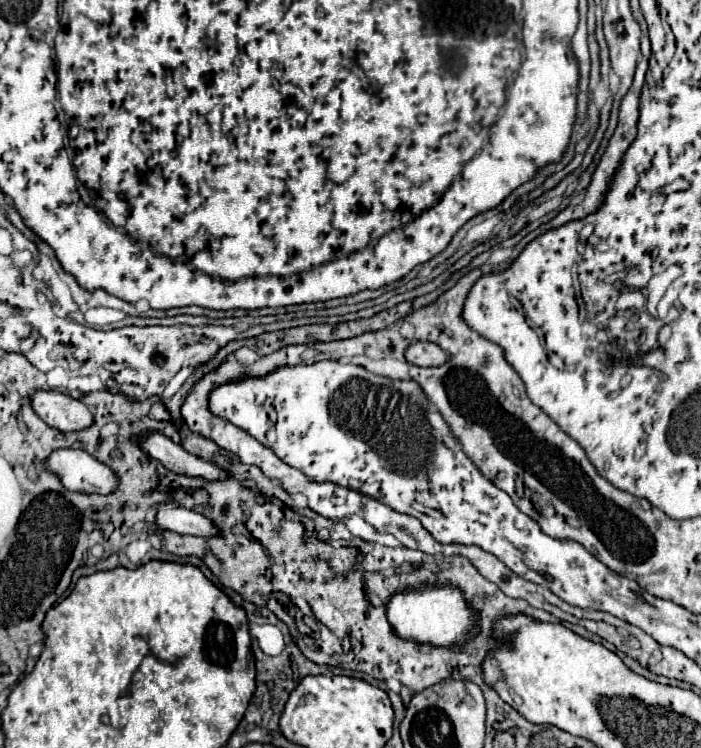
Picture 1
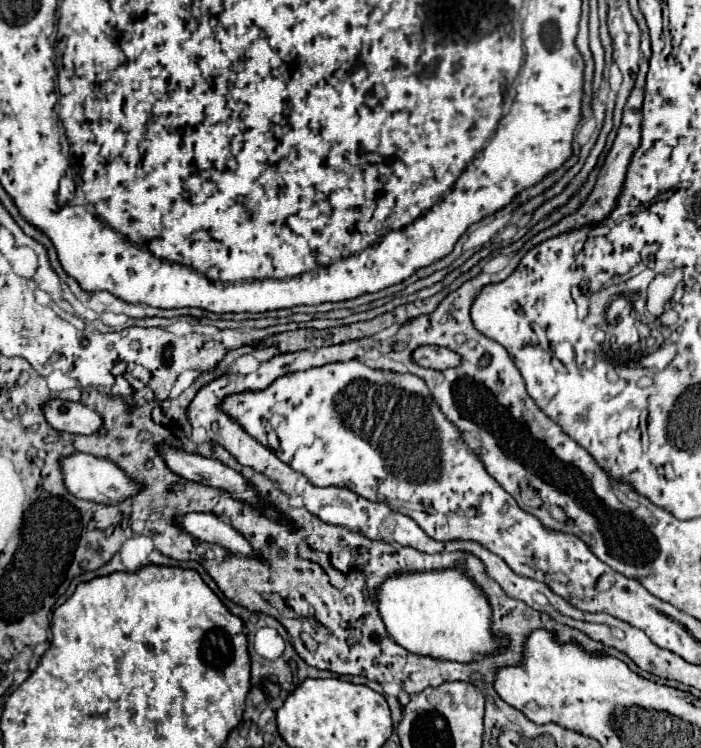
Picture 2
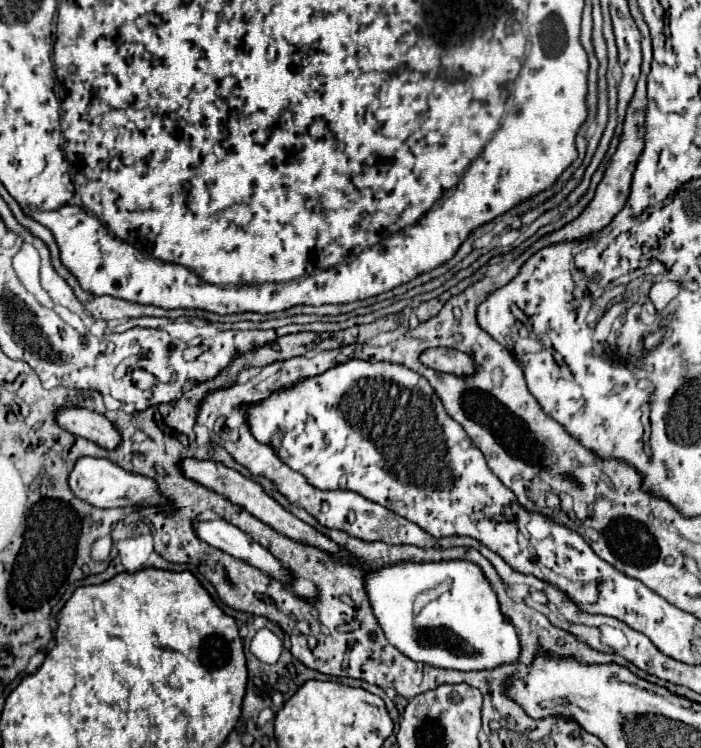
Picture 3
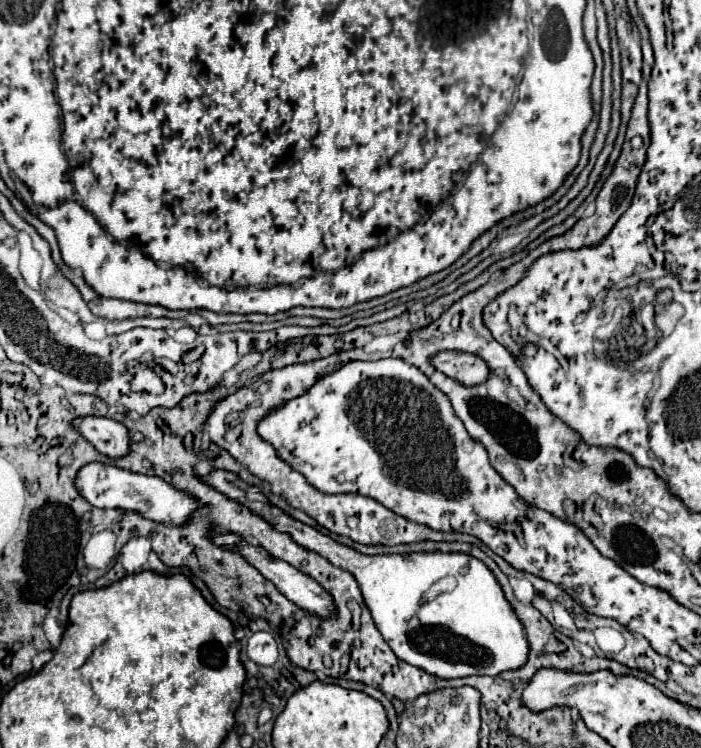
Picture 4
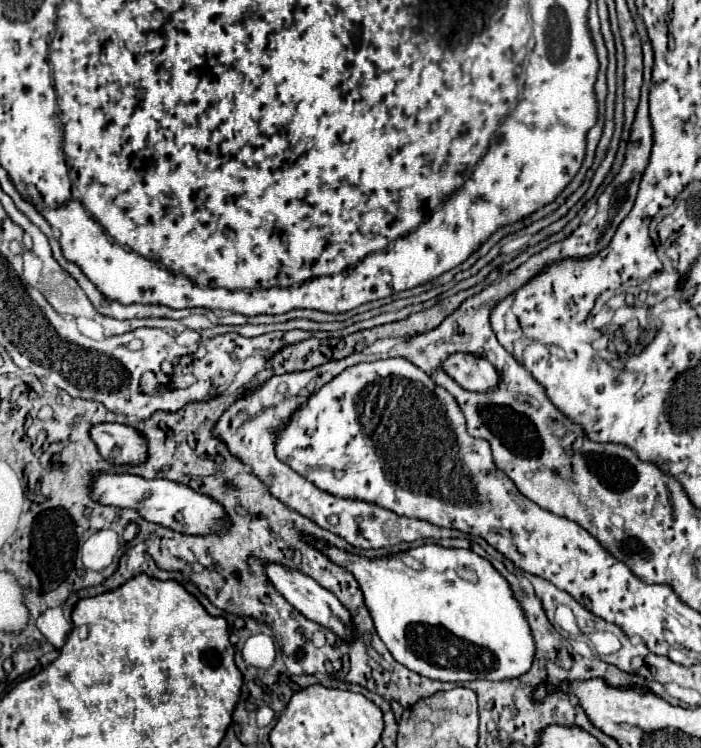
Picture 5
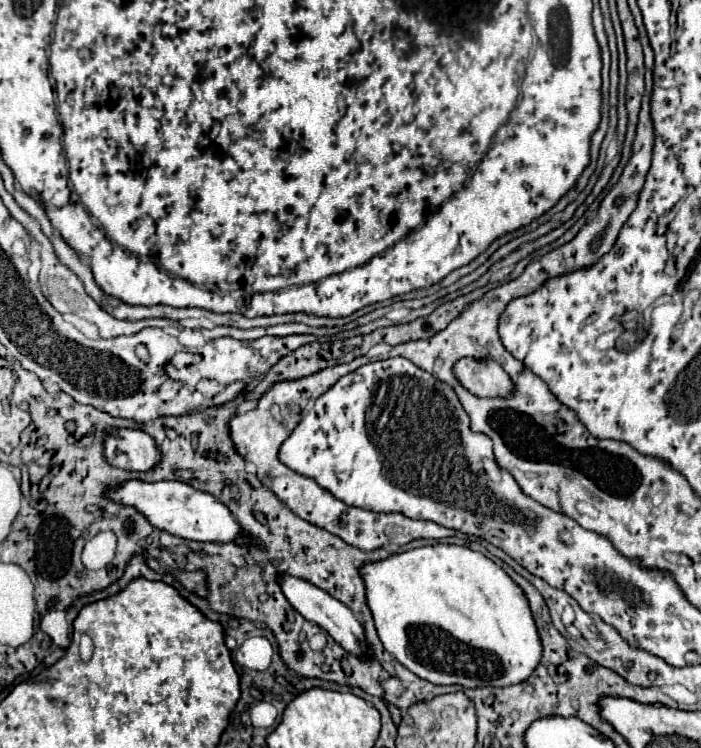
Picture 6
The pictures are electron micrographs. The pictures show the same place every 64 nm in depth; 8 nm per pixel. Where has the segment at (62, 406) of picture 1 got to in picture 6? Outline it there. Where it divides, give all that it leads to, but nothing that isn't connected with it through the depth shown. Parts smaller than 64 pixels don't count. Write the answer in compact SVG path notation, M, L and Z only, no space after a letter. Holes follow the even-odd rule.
M112 430L104 440L104 454L112 466L134 472L148 472L162 460L154 438L142 430Z

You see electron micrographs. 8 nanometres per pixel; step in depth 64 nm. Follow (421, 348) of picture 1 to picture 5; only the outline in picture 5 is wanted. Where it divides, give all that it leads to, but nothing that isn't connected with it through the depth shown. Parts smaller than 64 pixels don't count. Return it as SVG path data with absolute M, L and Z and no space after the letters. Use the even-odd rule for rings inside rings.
M452 354L442 364L442 368L466 390L488 392L500 384L500 374L494 364L486 358L472 354Z

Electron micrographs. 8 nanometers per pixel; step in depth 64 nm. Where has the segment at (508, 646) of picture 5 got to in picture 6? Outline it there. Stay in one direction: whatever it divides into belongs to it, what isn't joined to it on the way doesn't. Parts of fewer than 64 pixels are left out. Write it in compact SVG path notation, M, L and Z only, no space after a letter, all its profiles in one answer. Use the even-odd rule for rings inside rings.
M434 544L408 550L362 570L366 598L384 648L410 672L432 684L506 688L526 682L542 658L542 642L524 590L490 558L464 546Z

